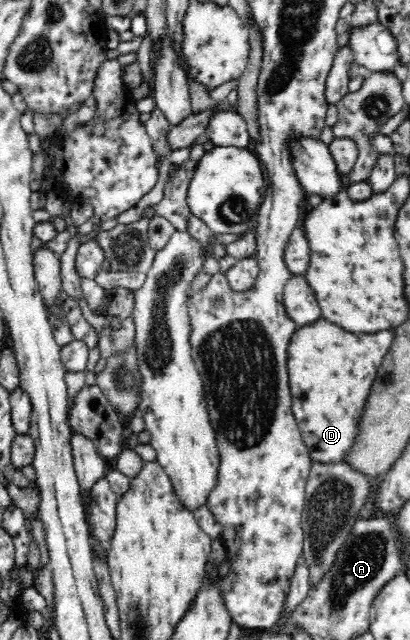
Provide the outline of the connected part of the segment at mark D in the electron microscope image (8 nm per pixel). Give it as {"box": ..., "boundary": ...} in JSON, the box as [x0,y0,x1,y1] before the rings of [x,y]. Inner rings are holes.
{"box":[287,319,394,464],"boundary":[[[325,319],[300,326],[293,335],[287,351],[292,413],[296,417],[313,462],[339,464],[345,462],[347,455],[351,453],[361,431],[361,419],[369,399],[367,391],[371,391],[377,369],[381,367],[383,357],[389,351],[394,337],[394,331],[383,331],[375,335],[353,335]]]}

